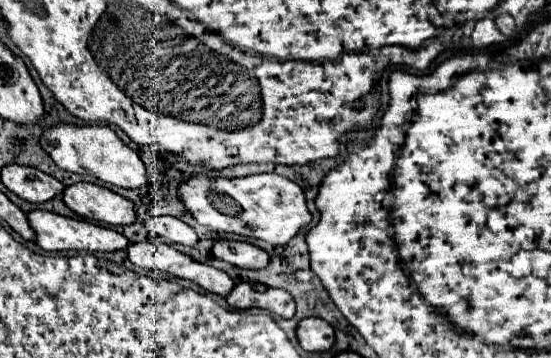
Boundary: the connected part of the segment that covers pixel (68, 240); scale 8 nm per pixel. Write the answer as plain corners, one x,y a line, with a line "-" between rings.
34,209
28,215
28,223
36,233
36,245
44,251
88,251
88,253
96,253
96,251
118,251
118,249
126,249
128,247
128,239
122,233
116,233
112,229
82,221
82,219
72,219
72,217
62,217
58,213
50,213
50,211
42,211
42,209

